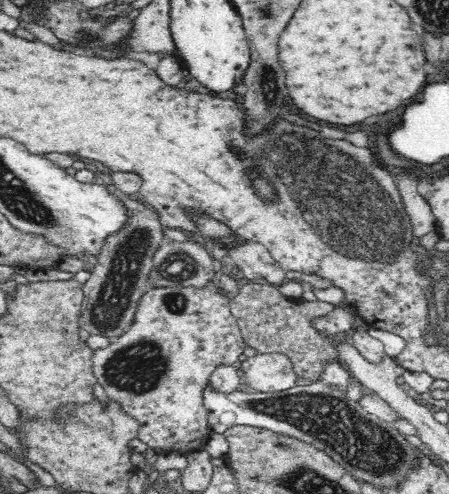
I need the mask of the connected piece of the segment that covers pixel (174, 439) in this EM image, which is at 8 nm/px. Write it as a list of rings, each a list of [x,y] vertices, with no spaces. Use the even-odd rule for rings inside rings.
[[[208,280],[202,286],[154,285],[142,296],[133,321],[134,328],[105,348],[92,350],[93,373],[107,396],[121,400],[125,408],[141,421],[138,438],[153,450],[189,453],[204,448],[211,428],[203,405],[202,388],[218,364],[238,365],[246,339],[231,311],[231,300]]]

